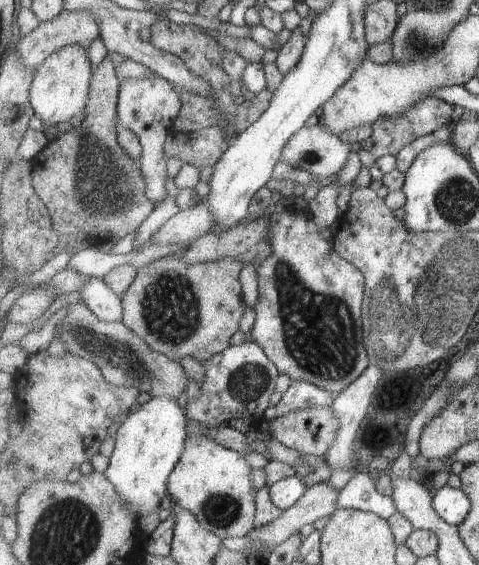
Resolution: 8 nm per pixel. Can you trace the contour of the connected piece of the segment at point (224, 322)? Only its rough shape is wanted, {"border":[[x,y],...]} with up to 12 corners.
{"border":[[242,259],[139,268],[123,322],[155,352],[204,363],[247,306]]}

